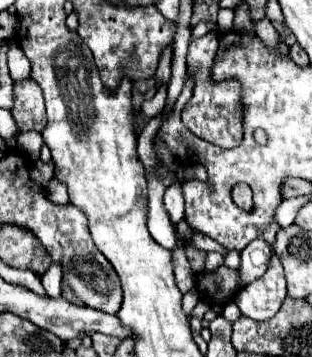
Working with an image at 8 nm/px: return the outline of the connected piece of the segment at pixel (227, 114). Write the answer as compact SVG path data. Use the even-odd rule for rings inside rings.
M209 32L201 38L189 40L189 50L187 50L187 66L194 75L194 88L191 100L185 104L181 118L183 124L199 138L217 144L221 148L235 148L243 140L243 106L241 106L241 86L237 80L224 80L214 82L209 78L209 66L215 58L217 52L217 34Z

